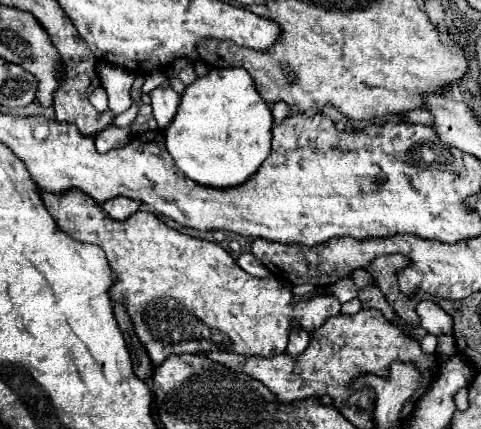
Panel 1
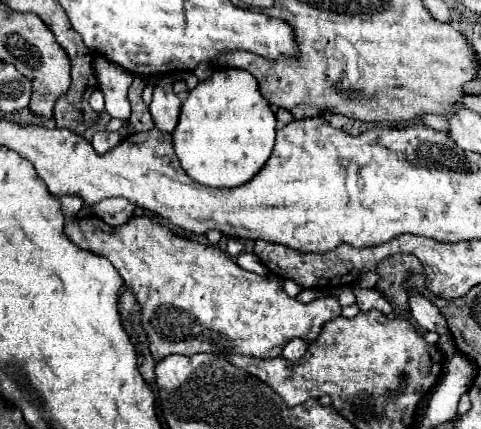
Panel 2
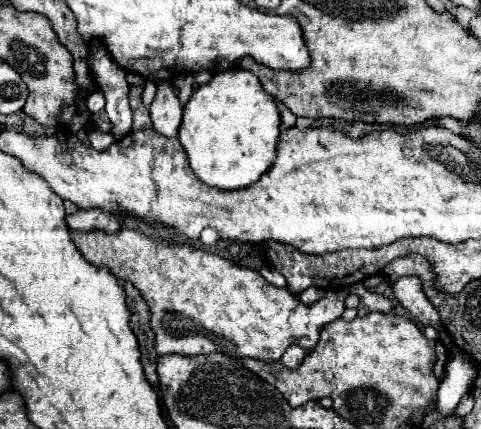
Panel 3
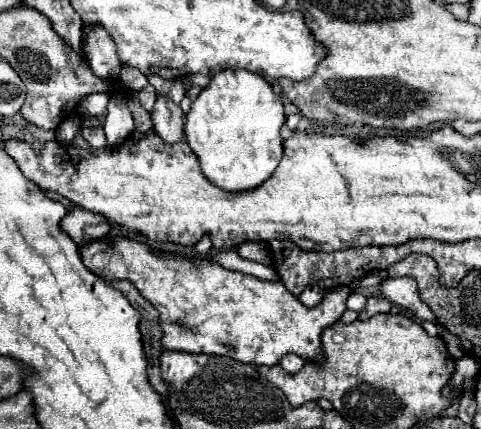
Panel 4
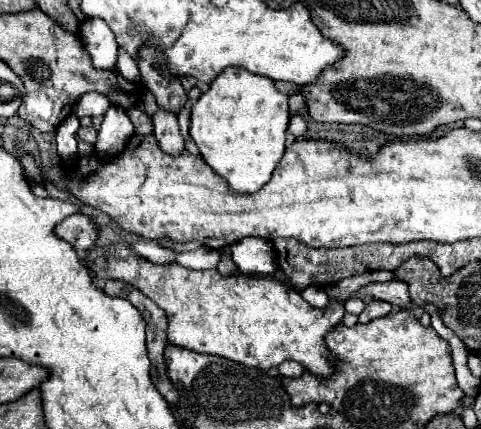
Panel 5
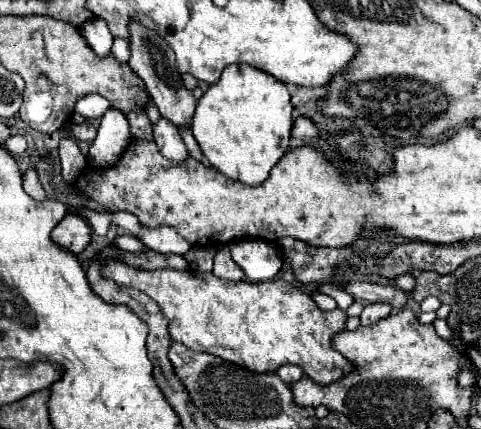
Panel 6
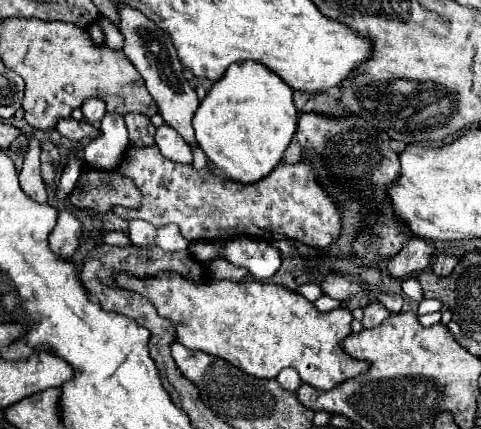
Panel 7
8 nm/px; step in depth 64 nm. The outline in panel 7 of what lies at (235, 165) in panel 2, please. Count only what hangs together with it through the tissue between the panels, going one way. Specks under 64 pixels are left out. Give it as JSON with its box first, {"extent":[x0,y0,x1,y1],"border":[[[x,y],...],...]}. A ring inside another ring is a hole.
{"extent":[192,62,298,184],"border":[[[260,62],[230,64],[200,102],[192,120],[196,140],[208,160],[234,182],[252,184],[266,178],[280,164],[296,132],[298,110],[292,94],[290,86]]]}

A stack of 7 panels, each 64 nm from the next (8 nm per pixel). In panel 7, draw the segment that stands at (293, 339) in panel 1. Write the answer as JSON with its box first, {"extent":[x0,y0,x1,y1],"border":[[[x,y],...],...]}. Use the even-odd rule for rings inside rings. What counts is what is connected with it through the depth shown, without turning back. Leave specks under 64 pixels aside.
{"extent":[276,368,300,392],"border":[[[292,368],[280,372],[276,380],[278,380],[280,386],[282,386],[284,390],[288,390],[288,392],[296,392],[298,386],[300,386],[300,376],[296,376],[296,372],[292,372]]]}

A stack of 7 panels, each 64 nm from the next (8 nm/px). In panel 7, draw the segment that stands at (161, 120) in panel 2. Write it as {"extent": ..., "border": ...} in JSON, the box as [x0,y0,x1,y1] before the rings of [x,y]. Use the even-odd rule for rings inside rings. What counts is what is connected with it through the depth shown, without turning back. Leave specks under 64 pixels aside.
{"extent":[156,124,192,164],"border":[[[162,124],[156,130],[156,146],[166,158],[174,162],[182,162],[182,164],[192,162],[192,148],[178,136],[174,128],[168,128],[168,124]]]}

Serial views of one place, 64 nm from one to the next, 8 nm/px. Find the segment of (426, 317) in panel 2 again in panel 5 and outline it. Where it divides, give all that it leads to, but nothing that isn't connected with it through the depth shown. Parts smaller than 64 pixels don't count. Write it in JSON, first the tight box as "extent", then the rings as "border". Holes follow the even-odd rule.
{"extent":[360,280,412,308],"border":[[[394,280],[394,282],[384,282],[384,284],[366,284],[360,290],[360,296],[372,296],[376,300],[384,300],[388,304],[400,306],[400,308],[410,308],[412,300],[408,296],[408,284]]]}

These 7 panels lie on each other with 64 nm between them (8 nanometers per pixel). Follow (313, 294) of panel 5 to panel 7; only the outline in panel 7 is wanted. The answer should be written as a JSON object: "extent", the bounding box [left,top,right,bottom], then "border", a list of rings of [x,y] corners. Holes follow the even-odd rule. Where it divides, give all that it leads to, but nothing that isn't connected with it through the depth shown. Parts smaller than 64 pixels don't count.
{"extent":[314,296,342,312],"border":[[[329,296],[318,298],[318,300],[314,302],[314,306],[316,306],[320,312],[330,312],[330,310],[336,310],[340,304],[342,304],[340,300],[334,300],[334,298],[330,298]]]}

